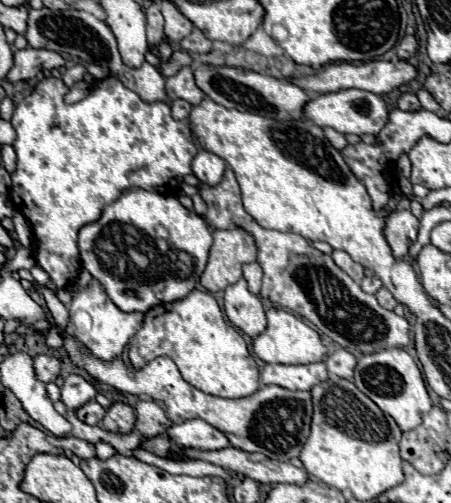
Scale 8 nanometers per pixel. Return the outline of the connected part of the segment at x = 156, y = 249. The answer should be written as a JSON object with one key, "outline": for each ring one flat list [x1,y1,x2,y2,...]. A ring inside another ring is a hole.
{"outline":[[136,188,108,204,100,220,82,226,78,246,82,266,104,286,110,300,122,312,148,312,158,304,182,300,196,288,206,268,212,232,204,218,184,208,176,196],[158,224,168,228,168,240,156,242,154,228],[128,250,136,250,142,256,130,256,132,260,126,264]]}

